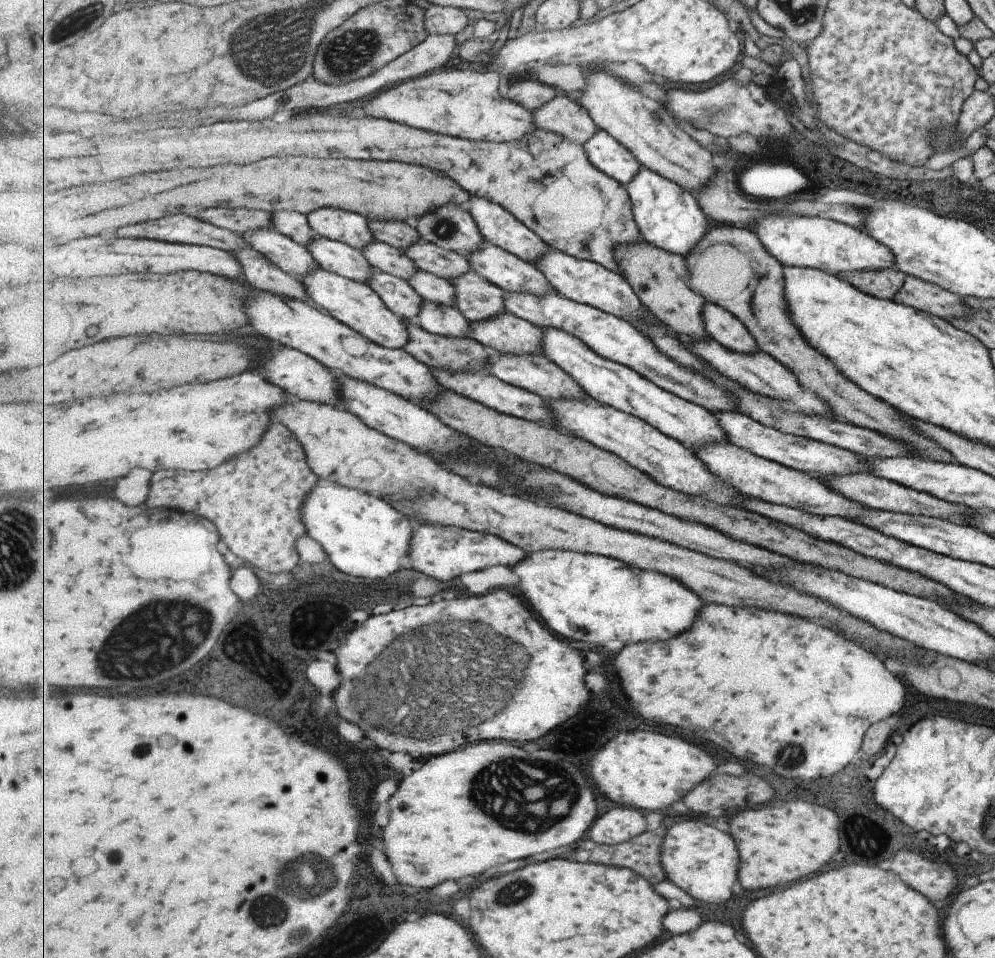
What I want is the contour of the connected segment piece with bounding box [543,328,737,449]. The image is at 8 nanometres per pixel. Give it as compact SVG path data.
M543 328L543 344L546 357L568 372L569 376L573 376L573 380L577 380L577 384L581 384L581 388L600 403L621 409L621 412L629 413L631 416L641 417L641 420L661 429L667 436L680 440L690 449L714 447L719 444L737 447L735 442L729 440L728 433L714 412L659 388L633 368L599 356L581 337L558 328Z

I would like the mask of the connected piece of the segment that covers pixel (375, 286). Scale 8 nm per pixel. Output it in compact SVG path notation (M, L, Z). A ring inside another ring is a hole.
M374 267L373 276L368 285L385 301L389 309L402 319L417 320L421 312L421 304L425 299L408 280L397 278Z

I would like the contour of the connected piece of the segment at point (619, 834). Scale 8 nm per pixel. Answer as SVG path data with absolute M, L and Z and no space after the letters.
M615 807L600 815L587 837L602 845L617 846L628 843L648 831L647 820L641 810Z

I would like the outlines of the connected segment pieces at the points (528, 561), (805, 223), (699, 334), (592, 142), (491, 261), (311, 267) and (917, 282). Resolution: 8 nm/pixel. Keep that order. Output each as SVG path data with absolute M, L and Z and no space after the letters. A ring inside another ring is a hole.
M564 550L529 551L529 556L513 566L519 574L520 595L541 614L547 626L565 636L568 640L585 640L589 644L605 646L611 640L621 640L625 644L645 642L645 640L667 640L693 626L697 618L704 614L705 602L699 592L693 592L683 580L665 576L661 572L645 570L605 555L578 553Z
M765 216L757 224L751 224L749 229L759 234L761 240L764 242L765 248L773 256L776 256L777 260L780 260L780 263L784 266L811 268L837 274L847 271L896 268L893 256L891 256L891 252L885 246L881 246L877 240L869 238L862 230L831 219L802 216Z
M642 241L637 244L621 244L621 247L616 249L616 257L625 278L636 289L637 296L640 296L644 306L657 319L672 329L673 333L679 334L683 340L685 340L685 336L693 336L693 340L707 340L709 338L710 334L704 319L704 310L708 300L697 293L689 284L689 266L687 266L684 256L657 248L655 244L649 244L648 241Z
M600 129L597 135L584 144L589 160L605 174L627 187L643 167L640 160L616 137Z
M485 240L477 252L469 255L473 271L506 292L527 292L547 296L555 289L547 276L533 263Z
M276 229L253 230L244 234L243 238L275 266L296 278L304 279L322 268L305 245L297 244L293 237L285 236Z
M905 275L903 286L893 301L945 320L961 318L971 312L958 295L911 275Z

